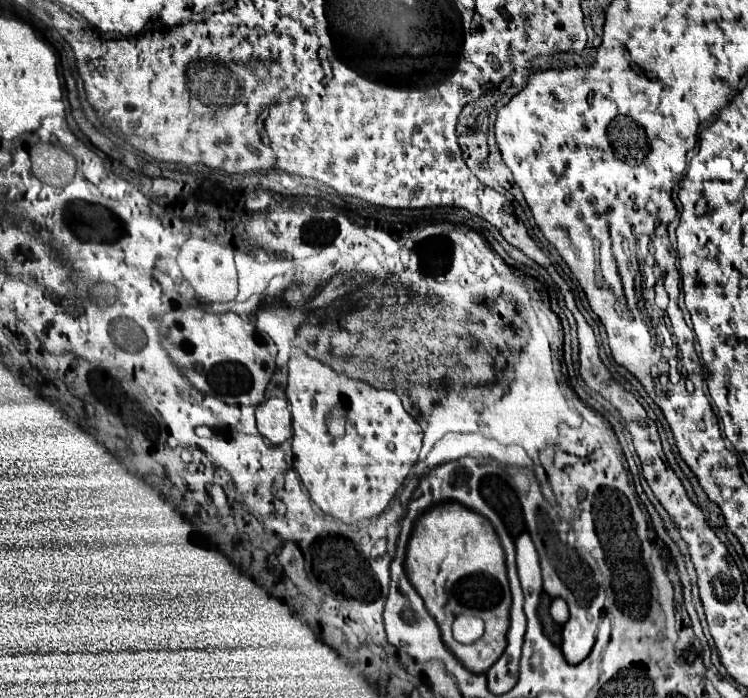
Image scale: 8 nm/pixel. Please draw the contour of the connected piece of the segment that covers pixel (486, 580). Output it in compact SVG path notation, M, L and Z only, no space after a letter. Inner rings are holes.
M461 504L433 506L429 514L417 520L413 538L409 538L405 568L429 614L439 624L447 648L471 672L487 672L487 668L491 668L505 650L511 608L505 554L493 526L481 514L473 514L473 510L465 510ZM457 614L479 616L485 622L483 638L473 644L457 642L451 634L453 616Z

